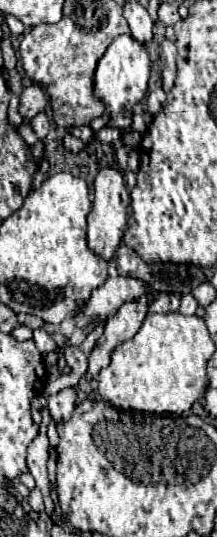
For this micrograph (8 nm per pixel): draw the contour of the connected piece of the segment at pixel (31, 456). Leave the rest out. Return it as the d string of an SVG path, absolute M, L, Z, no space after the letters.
M46 407L40 409L42 413L42 421L38 423L38 435L34 437L34 441L28 445L28 471L32 473L36 487L42 491L44 495L44 503L46 503L46 513L52 515L54 513L54 503L50 497L50 479L46 473L46 461L48 461L48 437L46 437L46 427L50 423L50 413Z

